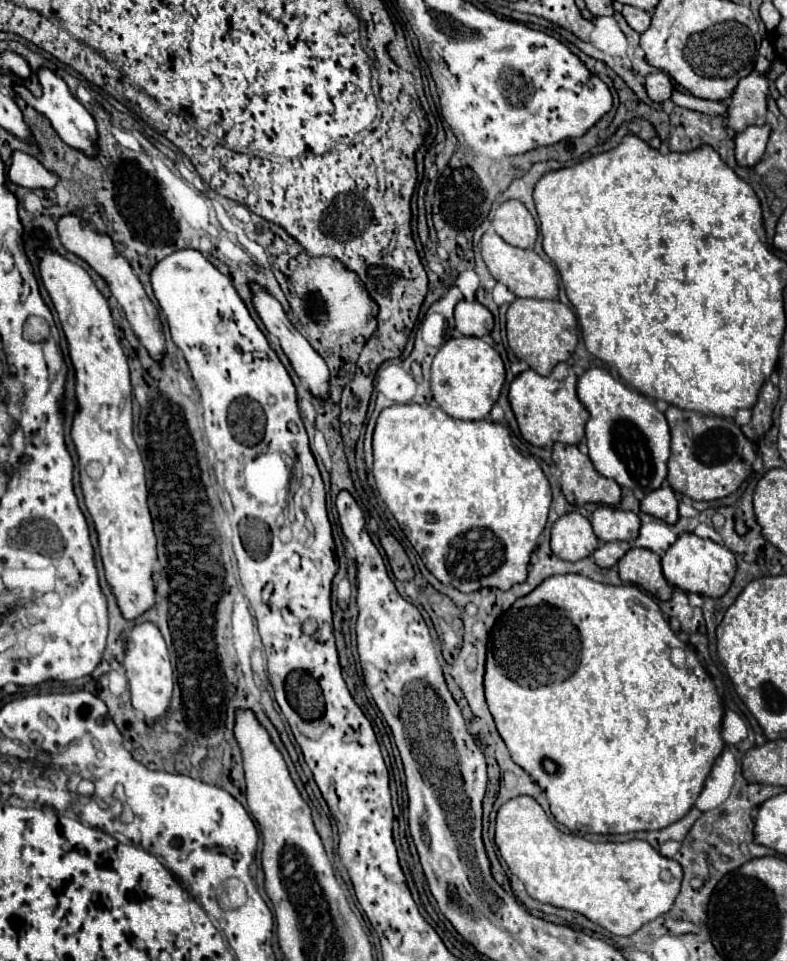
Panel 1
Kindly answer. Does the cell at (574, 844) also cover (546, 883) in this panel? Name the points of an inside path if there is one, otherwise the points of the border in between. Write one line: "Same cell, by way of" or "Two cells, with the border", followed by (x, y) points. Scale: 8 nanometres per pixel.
Same cell, by way of (565, 875)

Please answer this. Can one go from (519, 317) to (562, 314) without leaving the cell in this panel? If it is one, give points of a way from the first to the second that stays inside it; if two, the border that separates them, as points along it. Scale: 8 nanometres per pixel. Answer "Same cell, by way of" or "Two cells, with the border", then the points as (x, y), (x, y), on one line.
Same cell, by way of (519, 311), (552, 306)

